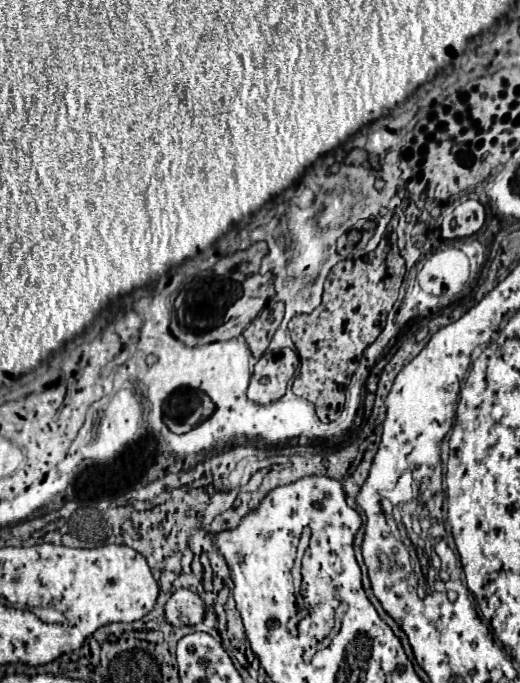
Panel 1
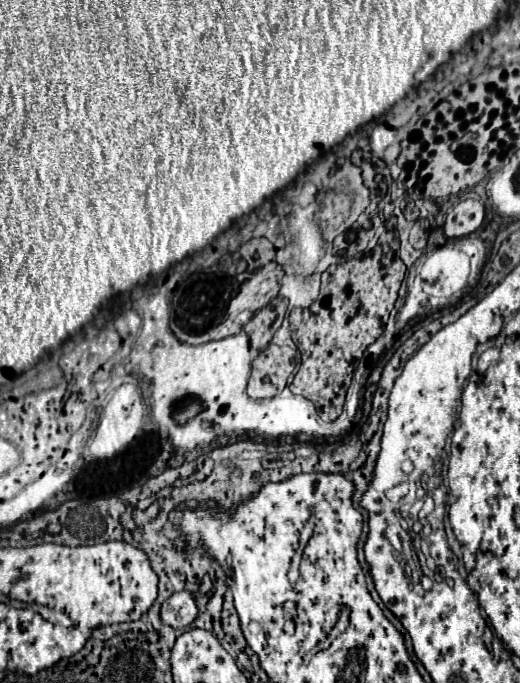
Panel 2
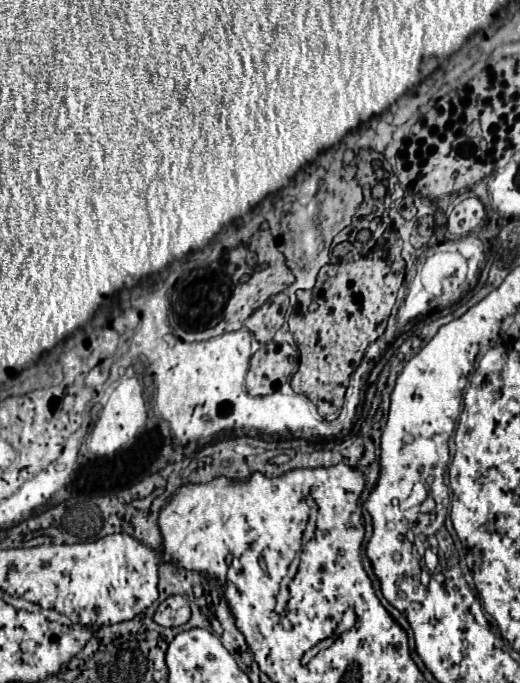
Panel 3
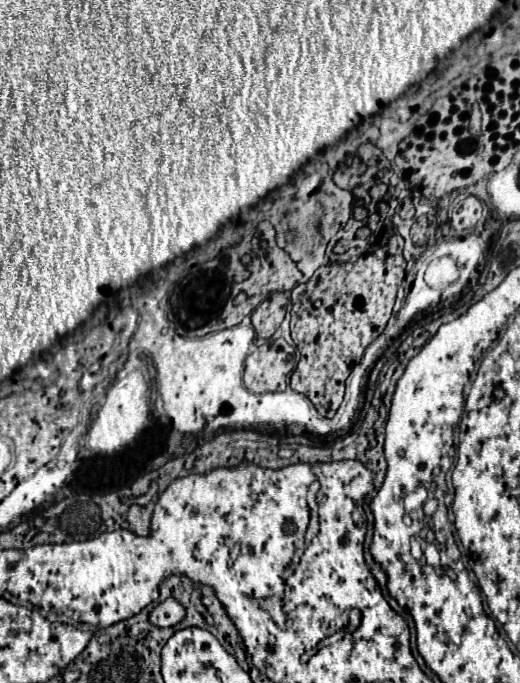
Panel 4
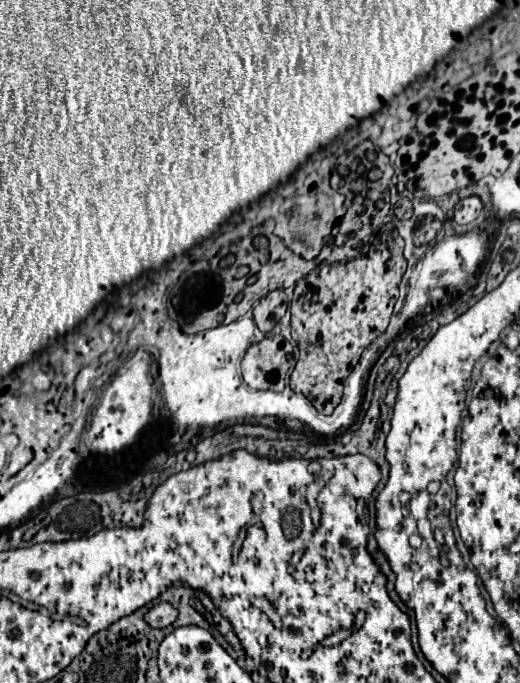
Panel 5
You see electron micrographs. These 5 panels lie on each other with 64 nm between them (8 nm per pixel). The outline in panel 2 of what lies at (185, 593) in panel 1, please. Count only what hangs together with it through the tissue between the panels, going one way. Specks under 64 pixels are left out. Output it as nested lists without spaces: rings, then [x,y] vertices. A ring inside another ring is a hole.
[[[176,592],[162,604],[160,620],[162,624],[172,628],[184,628],[190,622],[194,622],[196,614],[198,614],[198,608],[196,608],[194,596],[190,592]]]

